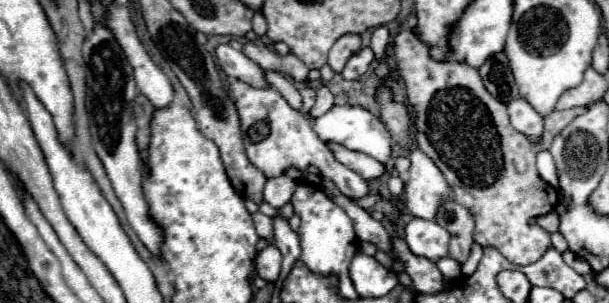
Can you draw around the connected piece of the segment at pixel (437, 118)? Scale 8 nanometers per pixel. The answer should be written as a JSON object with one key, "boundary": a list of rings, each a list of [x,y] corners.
{"boundary":[[[408,29],[400,31],[394,39],[394,53],[398,61],[398,69],[402,79],[406,81],[406,91],[408,99],[416,109],[416,141],[418,147],[438,165],[438,169],[444,173],[450,189],[456,193],[454,199],[464,205],[474,221],[474,241],[482,247],[496,247],[510,263],[522,267],[538,261],[550,243],[550,233],[544,231],[542,227],[532,227],[528,219],[534,219],[538,215],[550,213],[556,203],[558,203],[558,191],[548,185],[546,181],[540,179],[536,171],[536,153],[540,149],[548,149],[552,139],[578,115],[582,115],[586,109],[584,107],[574,107],[566,111],[554,111],[544,119],[544,139],[540,147],[532,147],[524,135],[512,129],[506,113],[506,105],[488,95],[486,87],[482,85],[482,79],[478,75],[478,69],[468,67],[466,63],[460,61],[440,61],[436,63],[428,55],[428,47]]]}

